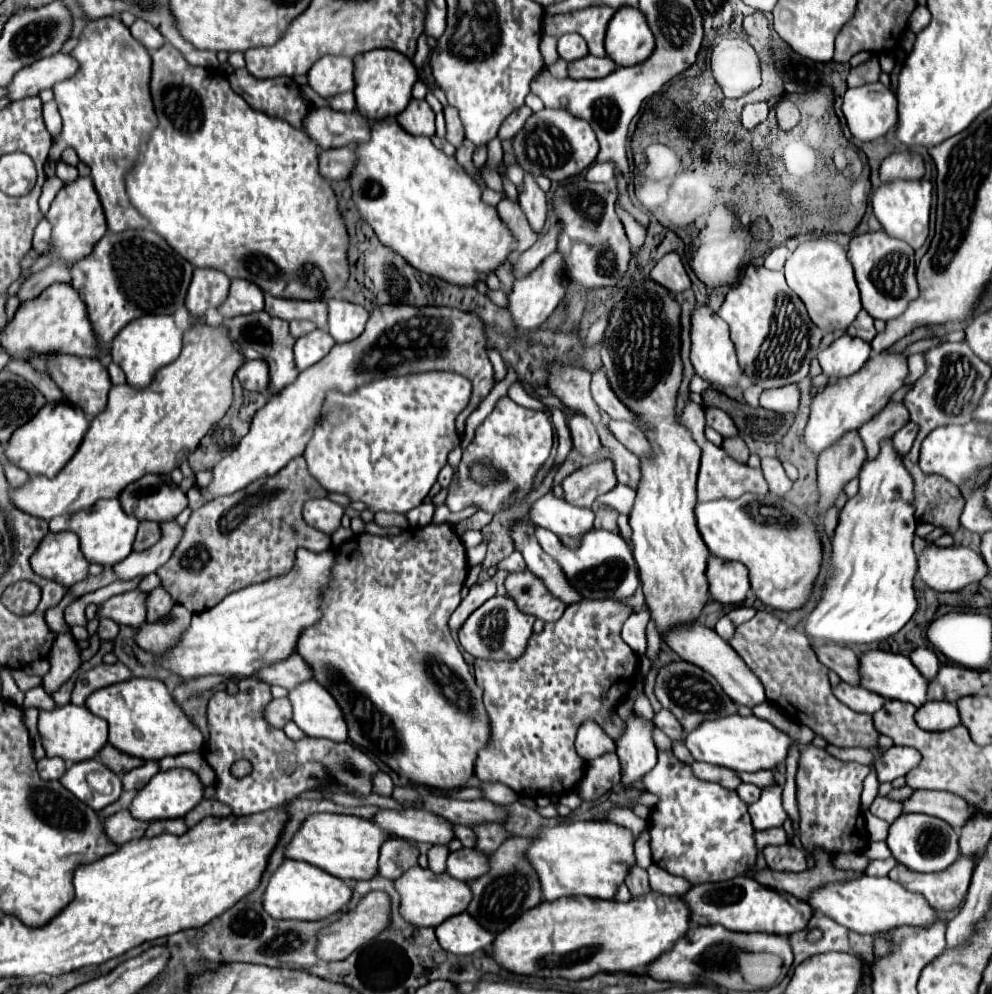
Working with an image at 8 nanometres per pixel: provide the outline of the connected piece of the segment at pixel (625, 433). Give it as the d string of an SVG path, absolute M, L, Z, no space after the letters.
M611 419L609 421L609 429L613 431L613 435L629 449L633 451L635 455L643 455L643 453L649 453L649 441L647 437L643 435L643 431L639 427L635 427L633 423L629 421L619 421L619 419Z

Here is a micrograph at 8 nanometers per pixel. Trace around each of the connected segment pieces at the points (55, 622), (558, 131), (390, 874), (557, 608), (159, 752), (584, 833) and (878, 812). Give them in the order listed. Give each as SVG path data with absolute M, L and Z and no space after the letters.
M65 597L57 607L53 607L53 609L49 609L47 611L47 615L45 615L45 619L47 619L47 625L49 625L49 629L53 631L53 633L64 633L69 630L69 625L67 623L63 623L63 609L69 605L73 601L73 597Z
M543 109L539 113L533 113L527 125L515 135L513 139L513 149L517 155L517 163L529 173L535 175L545 175L555 181L563 181L567 177L573 177L587 169L597 153L599 153L599 141L587 125L587 121L573 117L567 111L557 111L557 109Z
M389 837L381 845L381 855L379 855L379 875L387 879L395 879L401 873L405 873L409 867L417 865L417 855L419 849L411 845L405 839L393 839Z
M531 571L509 573L505 587L523 613L543 619L545 623L559 621L567 607L563 601L553 597L549 589L543 585L543 581L539 581Z
M133 677L91 693L85 707L109 723L109 743L127 755L159 761L167 755L181 755L203 749L201 729L175 703L163 681Z
M561 821L553 827L539 827L523 859L535 869L545 901L555 901L565 895L613 899L617 885L635 863L633 835L609 821Z
M875 797L869 811L875 817L879 817L879 819L883 819L887 823L893 823L901 815L901 803L899 801L889 801L887 797Z

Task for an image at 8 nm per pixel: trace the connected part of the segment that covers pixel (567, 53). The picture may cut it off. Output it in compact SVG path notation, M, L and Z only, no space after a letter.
M565 33L557 41L557 53L569 63L569 61L585 57L589 51L587 51L587 43L583 41L583 37L579 37L577 33Z

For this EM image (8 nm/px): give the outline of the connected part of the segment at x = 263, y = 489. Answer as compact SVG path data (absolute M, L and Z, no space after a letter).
M295 457L275 477L255 481L241 493L219 497L195 509L183 527L183 537L171 559L157 569L161 585L175 603L201 613L233 591L289 573L299 547L315 553L331 547L331 537L311 529L301 517L303 503L311 497L325 497L325 493L309 475L305 459Z

